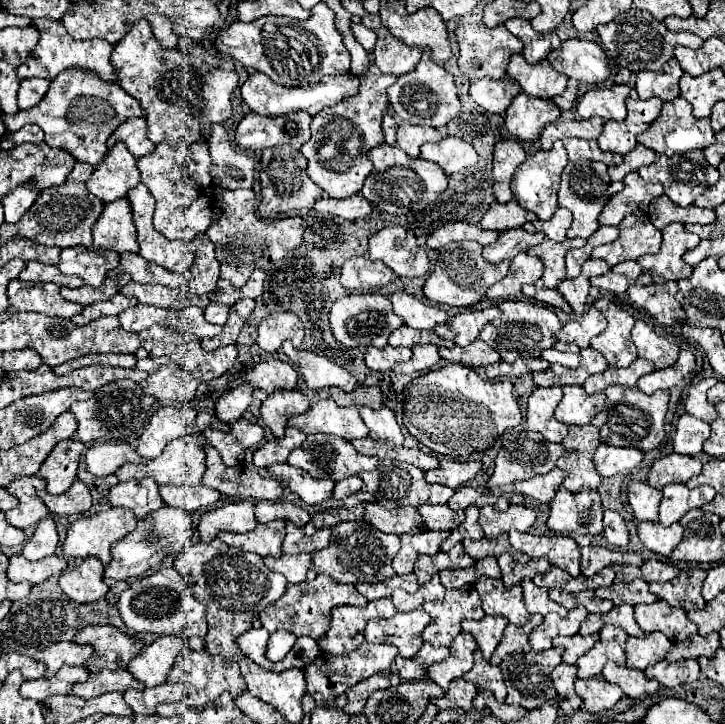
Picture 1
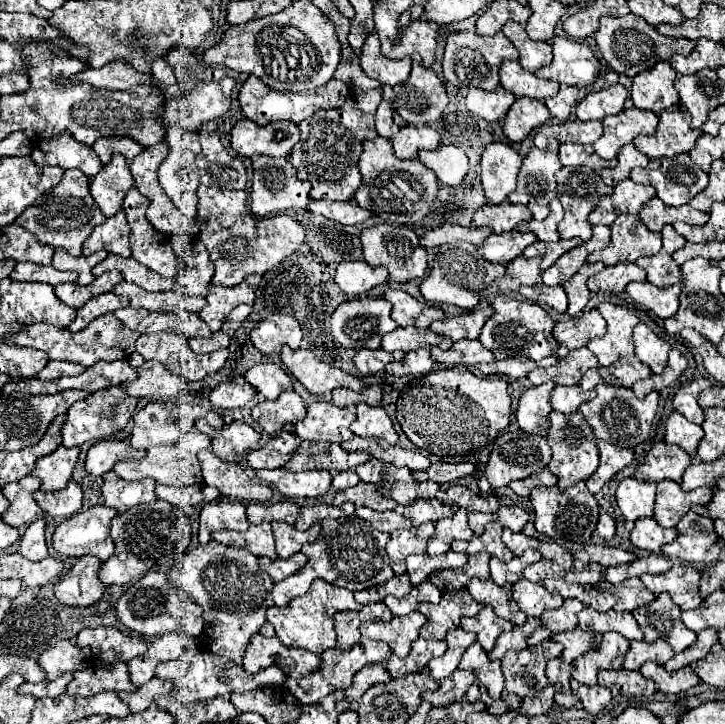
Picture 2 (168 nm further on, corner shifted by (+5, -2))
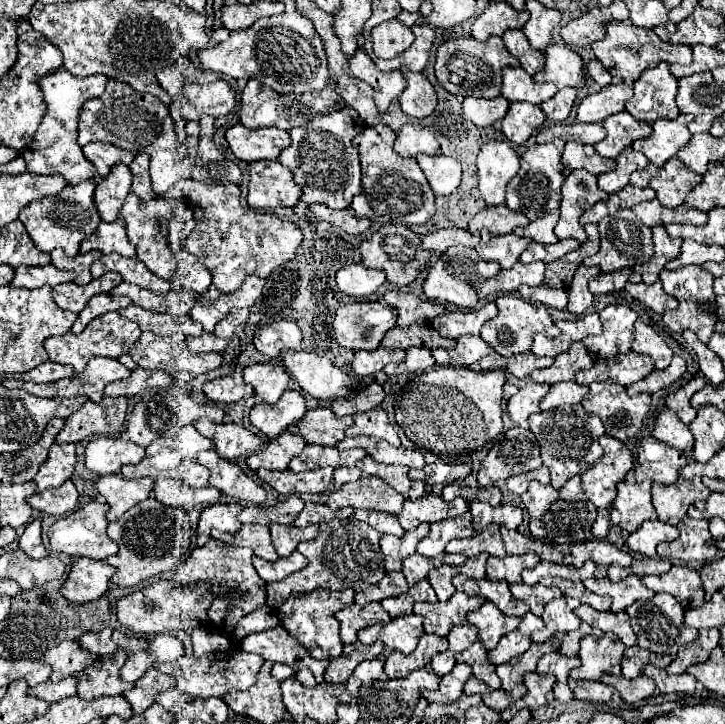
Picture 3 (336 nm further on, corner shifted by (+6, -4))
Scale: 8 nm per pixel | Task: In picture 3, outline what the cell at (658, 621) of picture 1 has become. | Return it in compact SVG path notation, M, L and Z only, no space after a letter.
M654 594L650 600L636 600L632 606L626 608L630 620L632 620L632 628L638 636L638 646L652 650L652 652L660 652L660 654L676 654L678 646L688 644L696 638L696 630L694 628L686 628L684 622L684 608L670 596L670 594Z

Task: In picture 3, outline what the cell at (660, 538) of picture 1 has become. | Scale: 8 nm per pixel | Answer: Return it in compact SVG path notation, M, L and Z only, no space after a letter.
M646 520L636 532L628 536L626 544L632 552L644 554L644 556L656 556L658 542L670 542L674 538L678 538L676 526L670 526L660 520Z

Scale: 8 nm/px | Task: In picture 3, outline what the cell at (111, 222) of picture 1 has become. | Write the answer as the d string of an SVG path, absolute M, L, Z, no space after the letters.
M120 216L116 222L110 222L110 224L102 222L92 236L84 238L82 246L80 246L80 254L86 254L90 250L100 250L102 254L116 252L124 258L134 258L136 250L128 242L126 228L124 228L124 218Z

